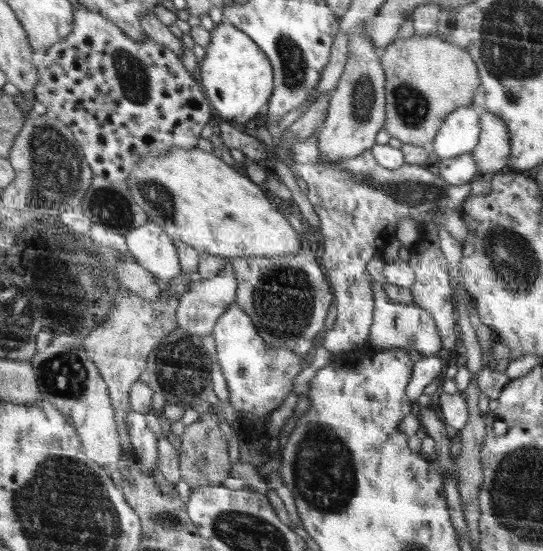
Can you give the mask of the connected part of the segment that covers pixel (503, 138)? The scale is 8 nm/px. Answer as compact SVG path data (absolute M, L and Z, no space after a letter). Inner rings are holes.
M480 111L480 120L480 141L471 154L479 171L489 177L496 171L503 171L510 162L511 136L501 116Z

